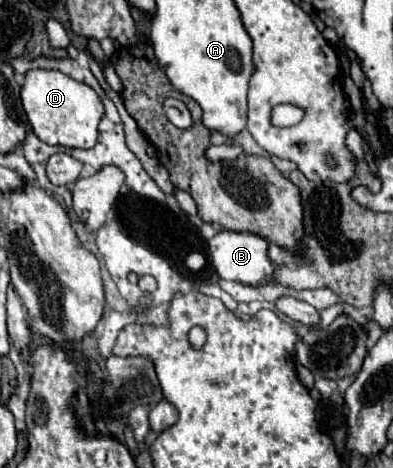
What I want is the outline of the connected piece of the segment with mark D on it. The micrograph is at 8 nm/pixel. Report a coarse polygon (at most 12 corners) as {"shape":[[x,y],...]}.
{"shape":[[29,70],[21,100],[33,132],[93,148],[97,92],[57,70]]}

